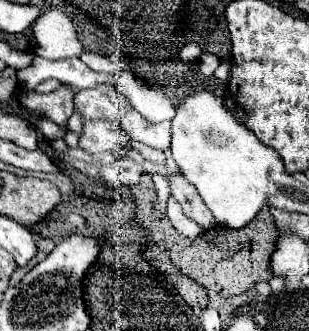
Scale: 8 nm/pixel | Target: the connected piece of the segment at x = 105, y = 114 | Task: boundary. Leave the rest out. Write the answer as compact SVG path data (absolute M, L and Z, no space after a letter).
M98 84L98 86L92 86L92 88L86 88L82 92L78 92L78 98L76 98L76 108L82 112L84 120L90 120L90 118L108 118L108 120L116 120L126 132L130 138L146 144L146 146L152 146L152 148L158 148L158 150L166 150L170 148L170 122L160 122L160 124L152 124L148 122L140 112L136 112L130 102L114 88L114 86L108 86L108 84Z

